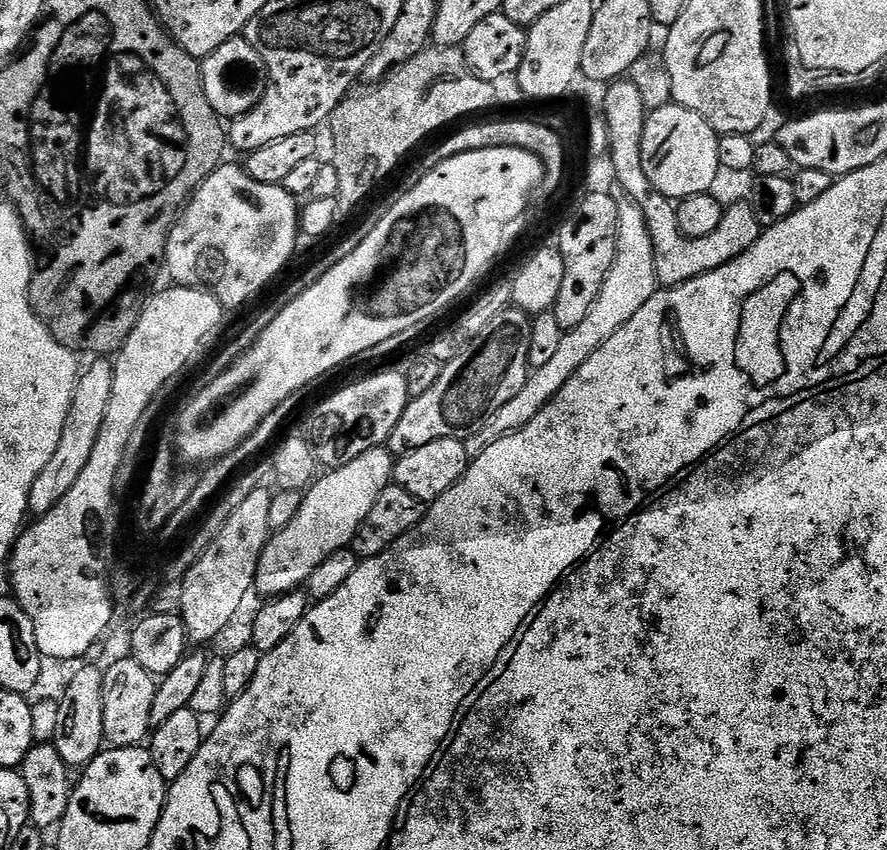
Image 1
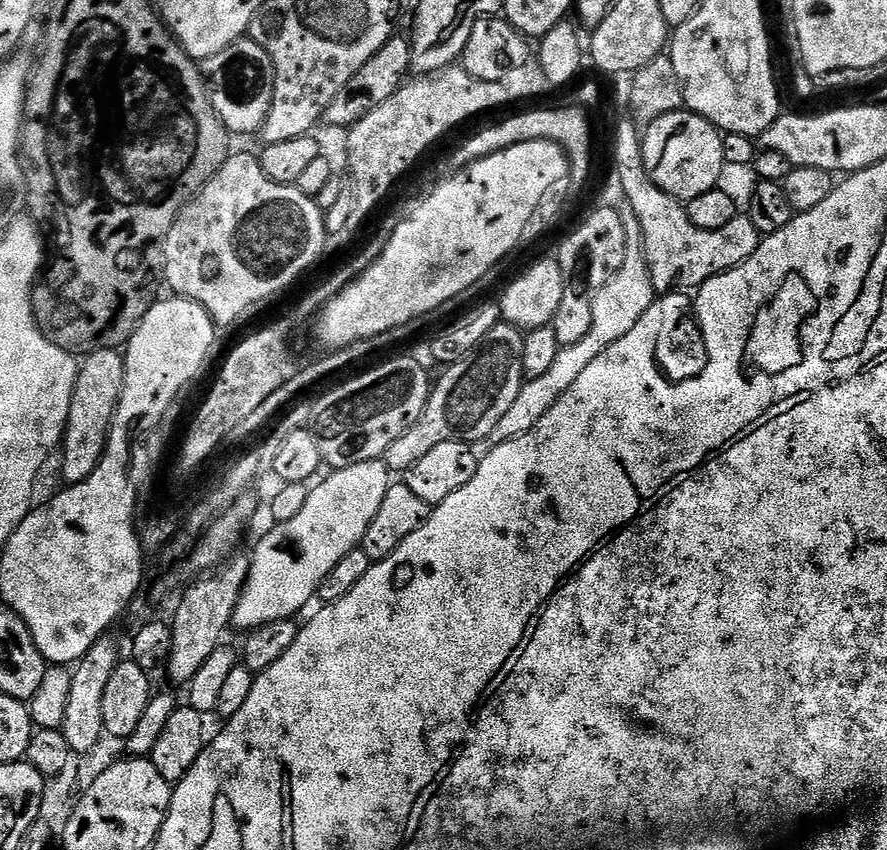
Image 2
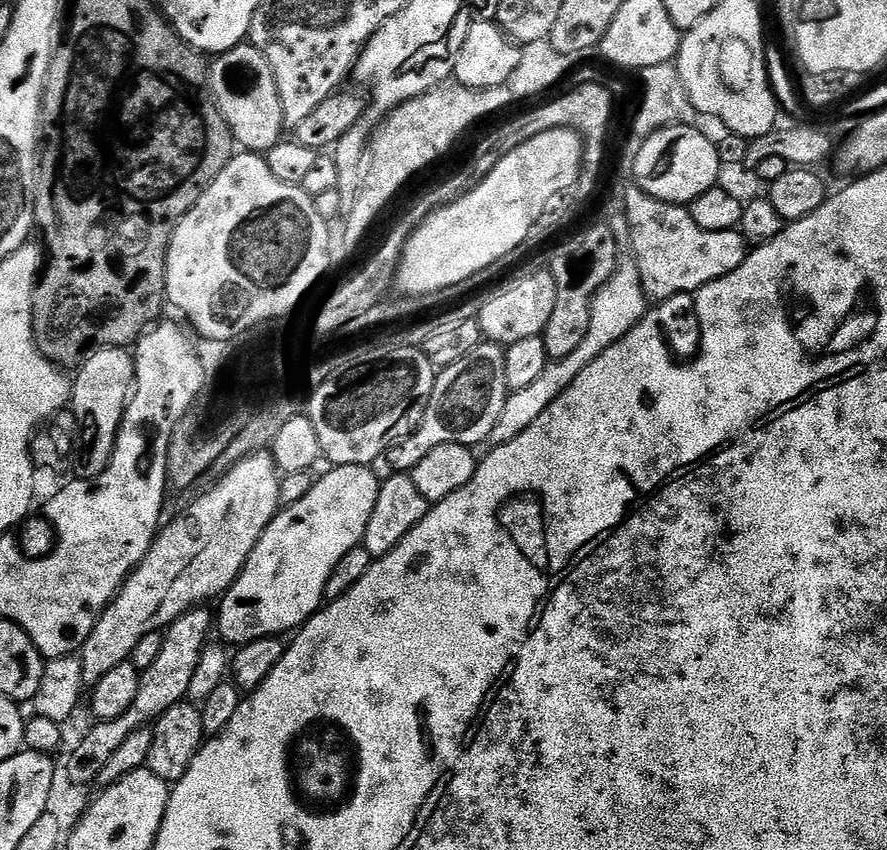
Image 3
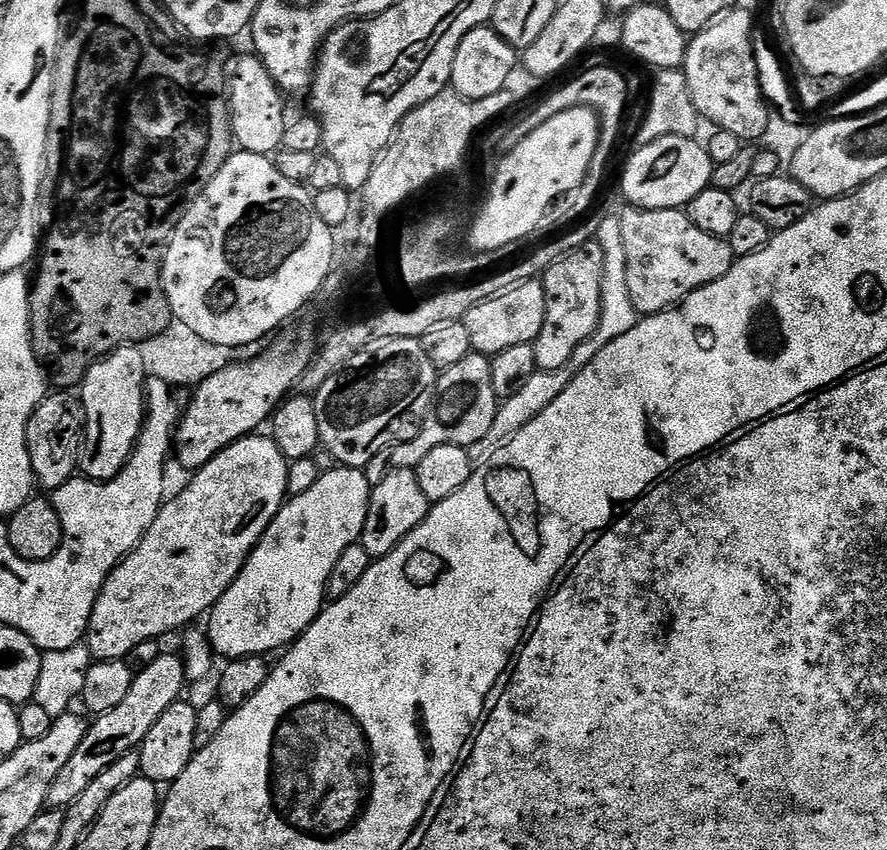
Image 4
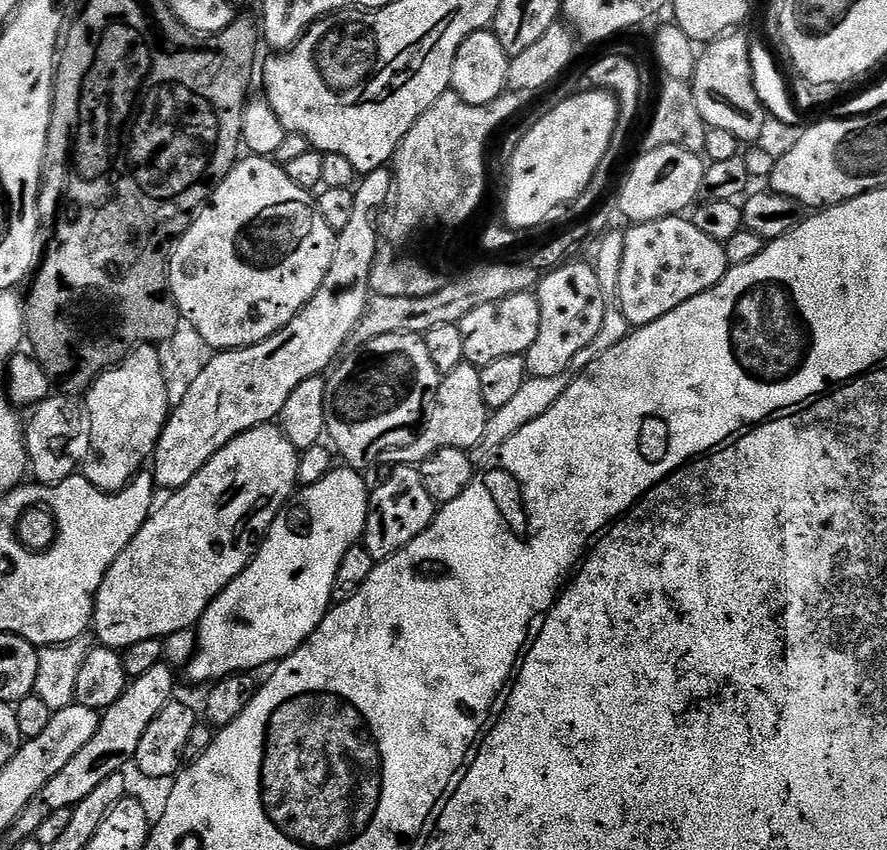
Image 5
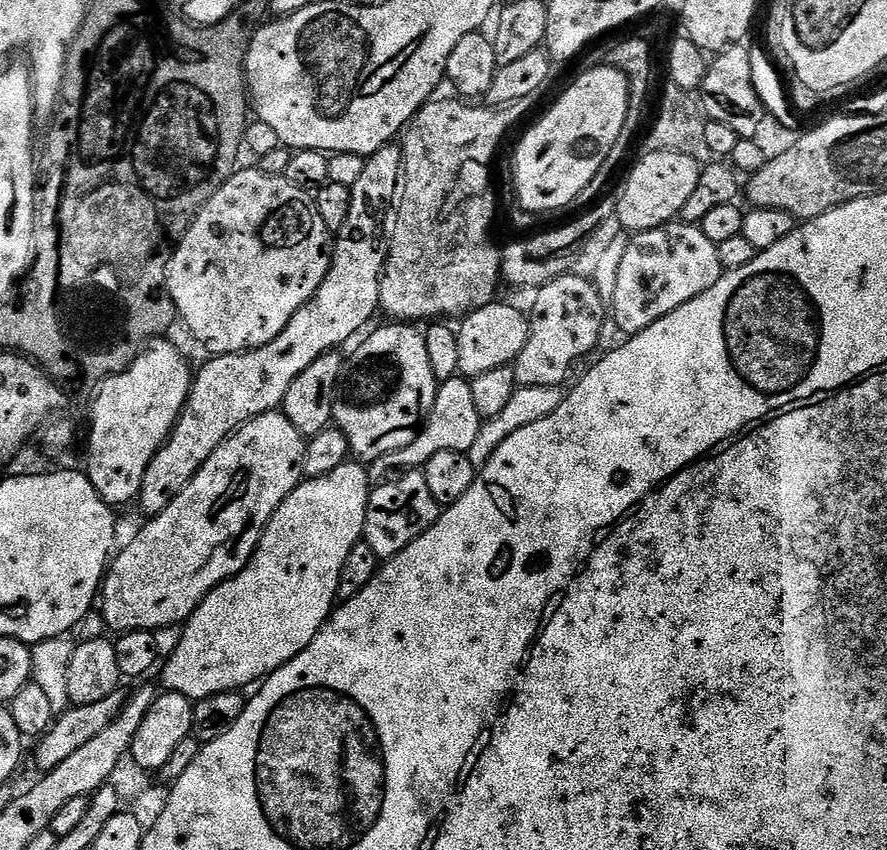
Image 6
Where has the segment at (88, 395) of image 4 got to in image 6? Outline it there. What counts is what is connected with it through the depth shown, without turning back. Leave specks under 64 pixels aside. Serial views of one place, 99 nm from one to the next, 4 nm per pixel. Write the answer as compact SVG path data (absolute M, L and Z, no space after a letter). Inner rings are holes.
M157 338L145 347L133 364L116 376L110 376L99 385L100 393L92 404L92 429L88 432L88 481L98 490L98 494L107 504L119 506L128 504L140 495L142 478L146 474L146 466L158 454L158 450L168 441L168 435L180 421L180 412L188 401L192 389L194 368L188 357L176 349L176 345L168 338Z

